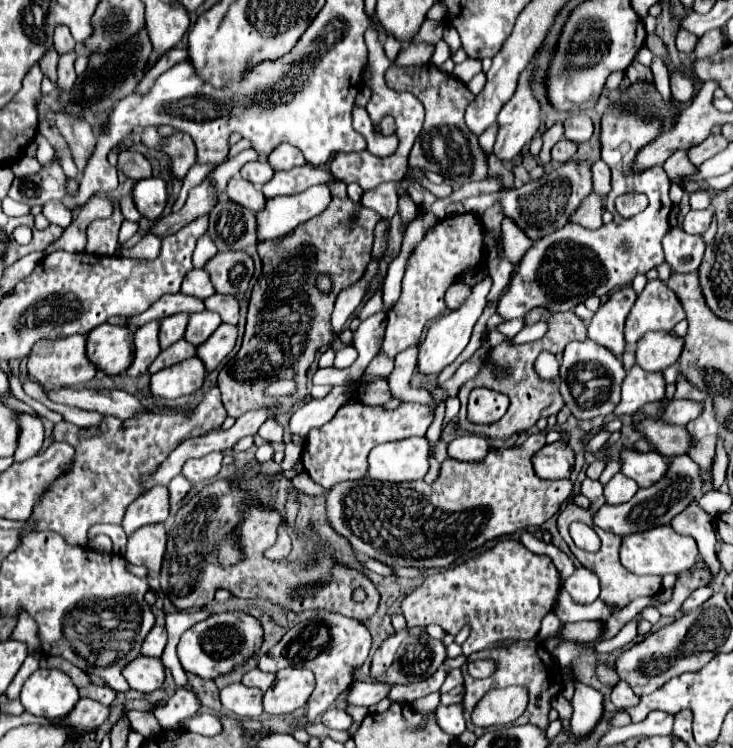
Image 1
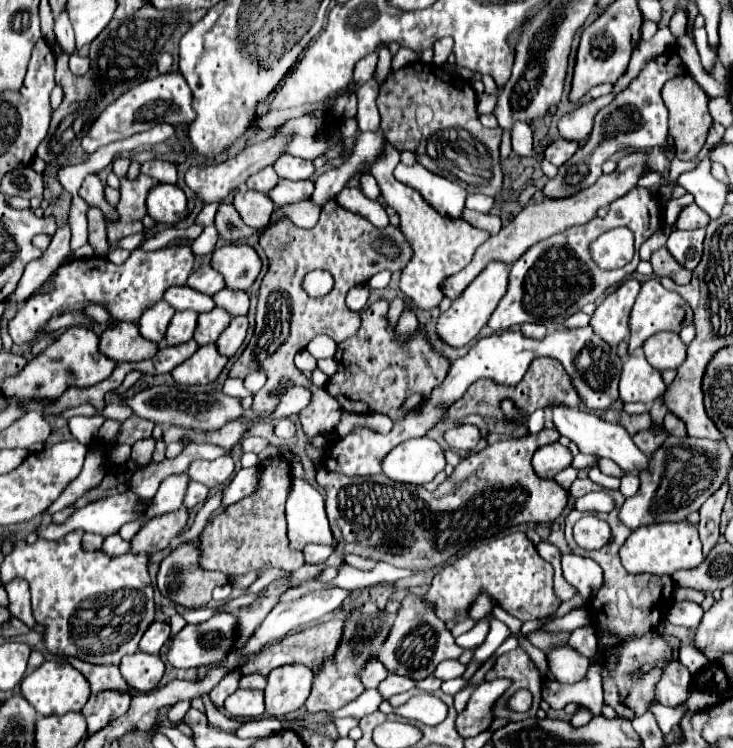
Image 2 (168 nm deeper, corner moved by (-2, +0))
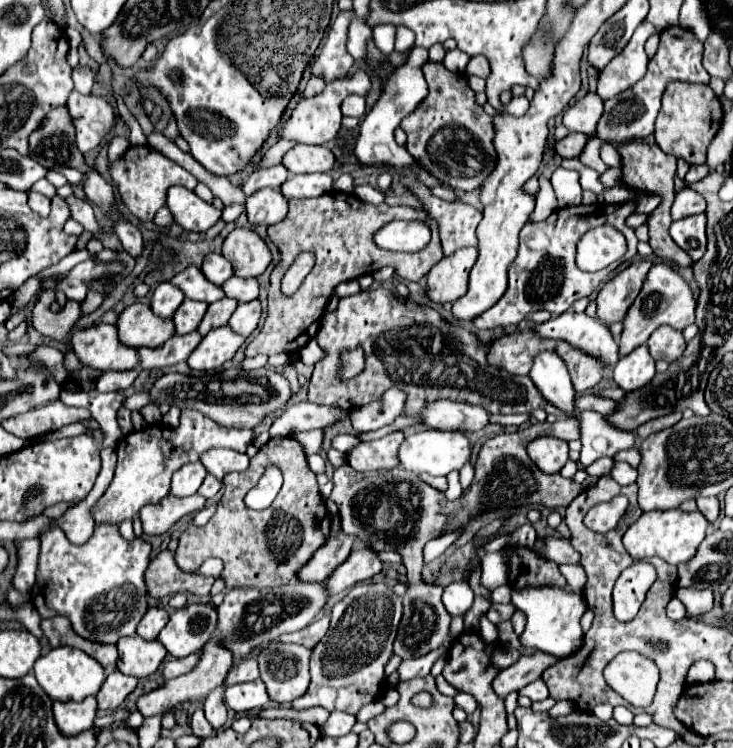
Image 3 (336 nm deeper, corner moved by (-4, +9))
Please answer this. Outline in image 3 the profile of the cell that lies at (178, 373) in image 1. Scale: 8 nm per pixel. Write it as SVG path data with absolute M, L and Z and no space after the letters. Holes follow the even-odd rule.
M230 325L212 329L200 343L200 347L188 357L188 365L192 369L208 371L218 369L226 361L234 357L234 353L240 349L240 345L246 341L246 337L234 333Z

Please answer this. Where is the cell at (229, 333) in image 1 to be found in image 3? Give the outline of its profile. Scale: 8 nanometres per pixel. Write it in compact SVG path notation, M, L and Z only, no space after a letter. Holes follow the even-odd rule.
M256 299L256 301L248 301L248 303L240 303L240 305L236 307L234 315L230 317L228 325L230 325L236 333L248 337L248 335L258 327L260 313L262 313L262 309L260 309L260 301L258 301L258 299Z

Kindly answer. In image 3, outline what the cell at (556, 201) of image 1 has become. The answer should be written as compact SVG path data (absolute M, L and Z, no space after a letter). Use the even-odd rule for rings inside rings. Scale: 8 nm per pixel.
M682 27L664 29L660 33L660 49L658 49L656 57L650 59L650 63L648 63L648 73L644 75L642 81L638 81L636 85L632 85L624 93L620 93L604 103L604 115L598 123L598 131L588 141L588 145L584 147L582 155L578 159L584 165L602 173L608 169L604 165L604 161L600 159L600 151L598 151L602 143L606 143L606 141L608 143L624 143L624 141L632 141L632 139L646 139L648 135L652 135L654 121L660 111L662 93L666 91L666 85L670 81L690 81L690 83L708 85L710 75L702 65L702 55L704 55L704 45L696 39L694 33L690 33L688 29L682 29Z

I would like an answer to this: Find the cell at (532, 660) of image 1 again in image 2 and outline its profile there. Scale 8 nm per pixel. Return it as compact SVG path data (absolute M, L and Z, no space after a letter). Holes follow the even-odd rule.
M518 646L516 650L510 650L506 654L502 654L494 666L486 672L484 680L496 680L496 678L508 678L512 680L512 688L507 690L505 694L499 698L493 707L494 718L504 718L504 716L510 716L510 712L506 714L504 712L504 704L507 704L509 698L518 690L518 688L528 688L532 694L534 694L534 704L528 712L530 718L536 716L538 708L540 708L540 702L542 702L542 686L544 686L544 680L542 680L542 674L538 670L538 666L532 662L532 658L528 656L528 652Z

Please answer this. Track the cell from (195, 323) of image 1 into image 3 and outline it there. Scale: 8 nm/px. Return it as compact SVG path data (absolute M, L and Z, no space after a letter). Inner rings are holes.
M224 297L224 299L220 299L220 301L214 301L214 303L208 307L202 323L198 325L198 333L204 337L208 331L226 325L228 319L232 317L236 305L238 305L238 301L236 301L236 299L230 299L230 297Z

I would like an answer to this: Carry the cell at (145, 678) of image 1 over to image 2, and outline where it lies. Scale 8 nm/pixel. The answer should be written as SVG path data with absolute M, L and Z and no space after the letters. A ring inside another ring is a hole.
M136 652L132 656L124 656L120 662L120 672L130 688L138 692L150 692L158 686L164 674L164 662L158 654Z

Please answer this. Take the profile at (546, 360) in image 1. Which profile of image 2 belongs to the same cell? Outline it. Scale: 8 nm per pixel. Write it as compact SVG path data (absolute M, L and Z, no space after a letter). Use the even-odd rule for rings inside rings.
M522 324L520 326L520 332L524 334L524 336L528 336L528 338L532 338L532 340L542 340L548 332L546 332L546 326L542 326L542 324Z

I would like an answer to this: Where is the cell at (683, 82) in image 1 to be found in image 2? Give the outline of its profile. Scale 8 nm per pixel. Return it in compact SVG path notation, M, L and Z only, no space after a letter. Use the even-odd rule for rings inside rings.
M686 74L686 76L676 76L676 78L668 80L664 84L662 98L664 98L664 102L668 106L668 112L670 112L668 130L670 130L670 136L674 138L676 154L682 156L682 158L690 158L692 154L702 150L702 146L706 142L708 128L712 124L712 116L708 112L708 96L696 84L696 80L692 80L692 76Z

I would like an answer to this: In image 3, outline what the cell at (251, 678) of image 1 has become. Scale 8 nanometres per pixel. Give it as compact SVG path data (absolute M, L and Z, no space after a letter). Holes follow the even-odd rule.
M244 659L236 667L230 669L224 683L226 683L226 687L232 687L232 685L254 681L254 679L258 679L258 663L256 663L256 659Z

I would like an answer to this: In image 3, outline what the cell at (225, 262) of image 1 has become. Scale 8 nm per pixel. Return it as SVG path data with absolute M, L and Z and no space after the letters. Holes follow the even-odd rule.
M234 229L224 241L222 255L234 265L238 277L258 277L272 261L268 245L250 229Z

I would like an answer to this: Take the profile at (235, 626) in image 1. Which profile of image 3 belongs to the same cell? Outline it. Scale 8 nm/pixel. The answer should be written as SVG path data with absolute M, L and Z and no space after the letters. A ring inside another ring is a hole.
M194 603L170 613L166 627L158 633L158 641L174 657L188 657L204 647L216 627L216 609Z

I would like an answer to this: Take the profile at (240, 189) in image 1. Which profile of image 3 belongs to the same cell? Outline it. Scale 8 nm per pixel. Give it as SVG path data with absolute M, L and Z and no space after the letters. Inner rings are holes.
M262 189L246 199L246 213L252 225L274 225L286 217L288 201L276 189Z

